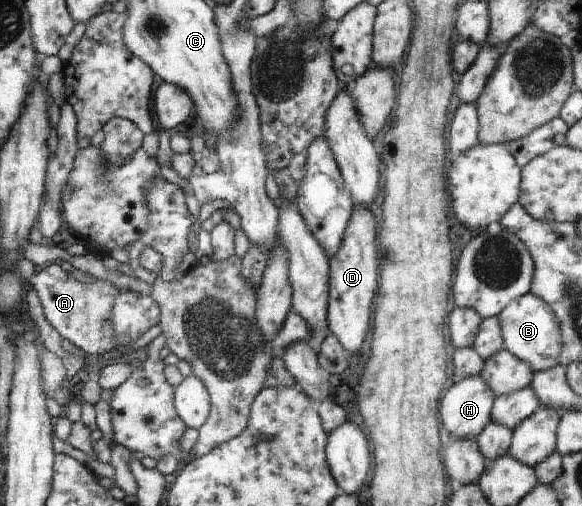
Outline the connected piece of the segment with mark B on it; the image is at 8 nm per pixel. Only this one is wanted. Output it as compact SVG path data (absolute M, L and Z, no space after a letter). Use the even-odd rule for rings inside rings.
M529 291L517 300L512 300L497 317L504 338L504 348L530 365L534 374L559 364L562 332L554 312L544 300Z

